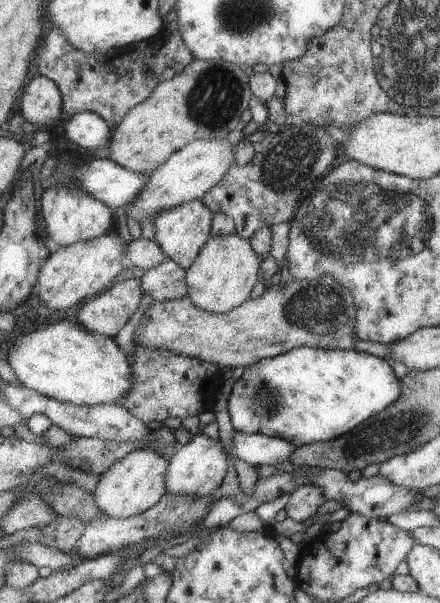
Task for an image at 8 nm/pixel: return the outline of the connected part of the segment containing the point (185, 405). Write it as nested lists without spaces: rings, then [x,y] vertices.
[[[134,346],[133,354],[126,355],[134,371],[133,384],[125,396],[113,404],[123,406],[144,423],[153,420],[162,422],[165,418],[183,420],[213,409],[216,390],[224,379],[222,369],[217,364],[174,354],[165,348],[149,350],[147,346]]]

